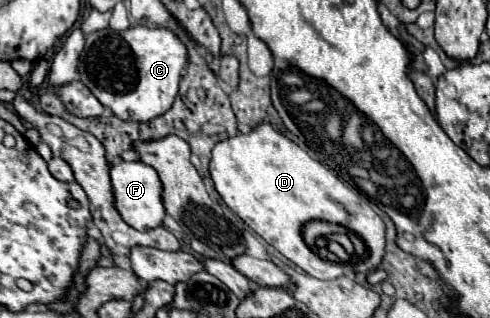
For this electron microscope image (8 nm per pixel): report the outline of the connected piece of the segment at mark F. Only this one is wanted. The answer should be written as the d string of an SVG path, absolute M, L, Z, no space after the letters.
M121 162L111 168L111 184L115 194L115 206L121 218L135 230L149 230L163 224L165 206L163 206L163 184L157 172L143 162Z

